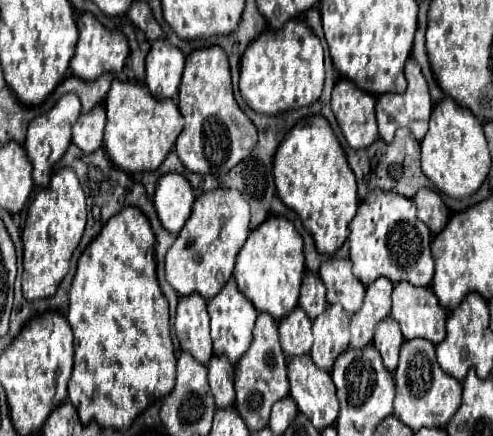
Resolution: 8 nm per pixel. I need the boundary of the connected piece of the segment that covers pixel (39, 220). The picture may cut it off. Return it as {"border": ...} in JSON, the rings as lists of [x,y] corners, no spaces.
{"border":[[[71,168],[53,174],[51,184],[37,194],[27,210],[23,226],[23,296],[27,300],[49,298],[69,270],[69,260],[85,230],[85,194]]]}

